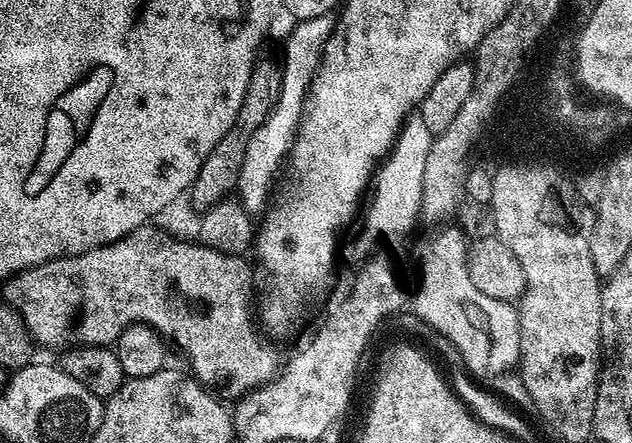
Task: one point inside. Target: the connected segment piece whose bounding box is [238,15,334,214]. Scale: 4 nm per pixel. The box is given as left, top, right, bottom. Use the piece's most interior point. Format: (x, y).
(270, 144)

